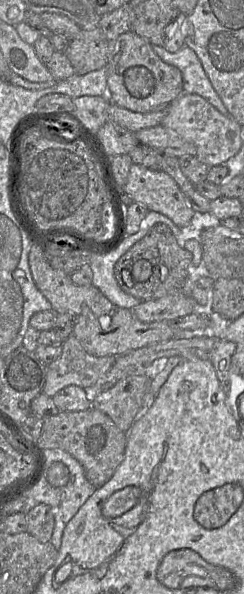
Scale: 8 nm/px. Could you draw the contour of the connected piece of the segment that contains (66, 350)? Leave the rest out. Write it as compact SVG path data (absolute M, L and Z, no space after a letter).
M74 335L68 337L61 348L60 357L47 365L43 393L50 397L70 385L90 390L112 368L117 358L89 354Z

